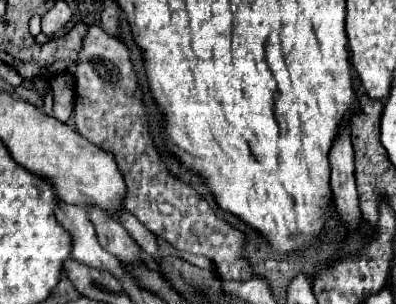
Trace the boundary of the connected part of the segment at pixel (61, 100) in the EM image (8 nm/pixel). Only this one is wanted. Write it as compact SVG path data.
M57 75L51 81L51 87L55 91L55 107L53 107L53 117L59 121L67 121L69 115L73 113L73 103L75 103L75 93L67 85L67 75Z

